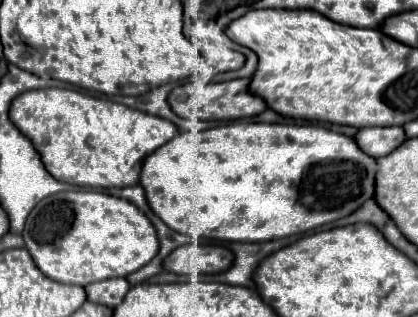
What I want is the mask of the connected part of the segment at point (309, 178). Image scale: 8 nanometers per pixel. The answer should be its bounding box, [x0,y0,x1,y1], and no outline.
[139,120,377,242]

